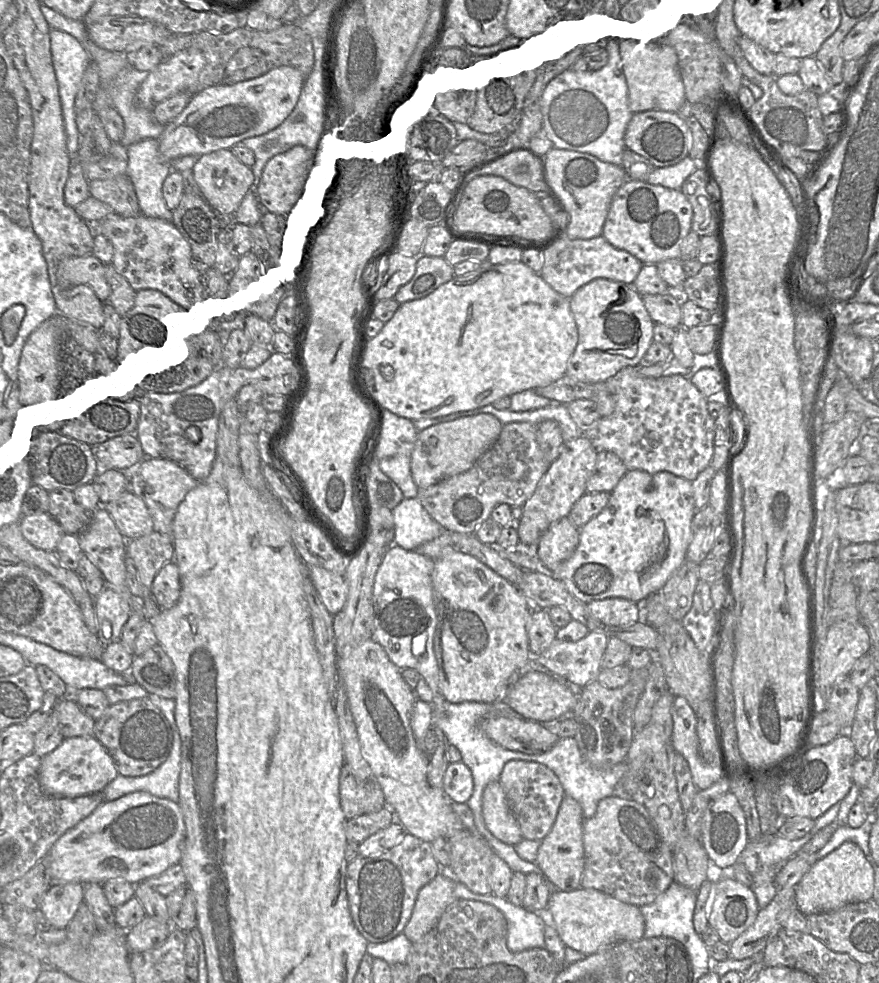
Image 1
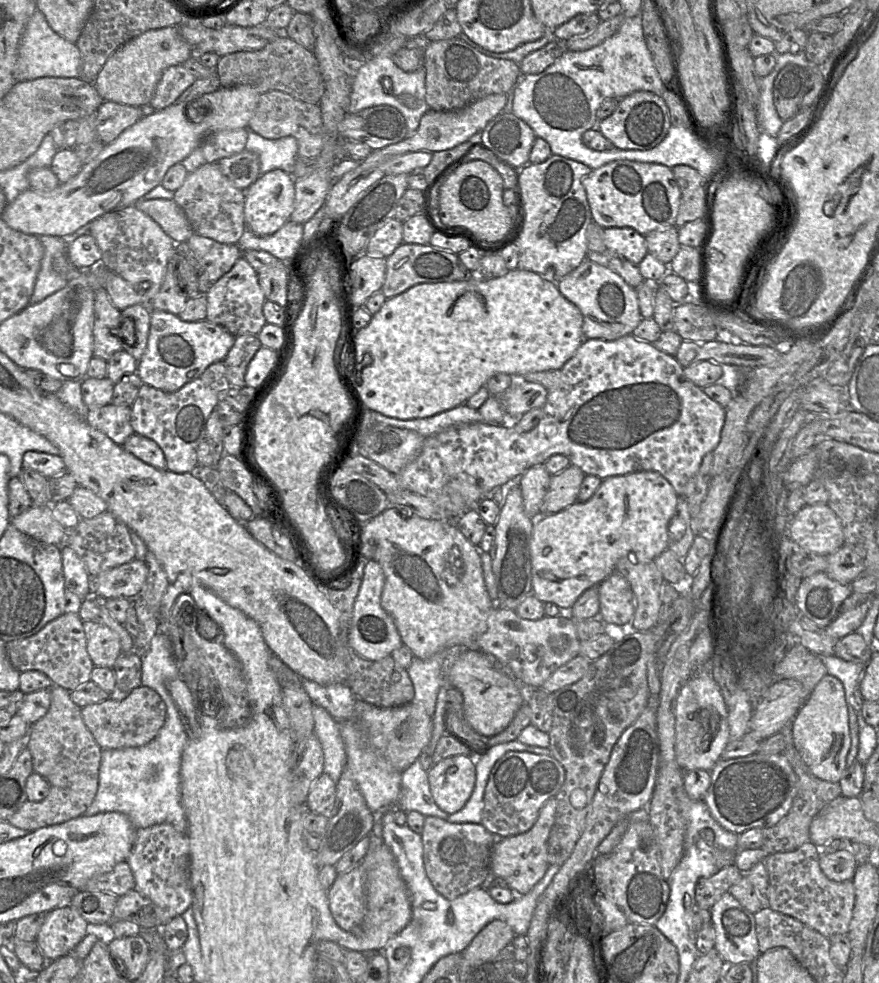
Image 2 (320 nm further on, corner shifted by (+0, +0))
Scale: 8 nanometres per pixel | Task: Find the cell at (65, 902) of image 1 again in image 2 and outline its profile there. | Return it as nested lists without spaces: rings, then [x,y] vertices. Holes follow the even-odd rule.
[[[71,905],[46,913],[36,942],[48,962],[66,956],[87,935],[88,922]]]

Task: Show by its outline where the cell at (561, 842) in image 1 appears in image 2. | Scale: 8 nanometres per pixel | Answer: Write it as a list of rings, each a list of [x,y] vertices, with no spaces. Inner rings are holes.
[[[549,798],[541,807],[534,825],[525,833],[496,839],[490,859],[491,873],[501,877],[509,885],[509,889],[524,895],[528,893],[545,875],[550,864],[547,858],[547,840],[555,821],[557,800]]]

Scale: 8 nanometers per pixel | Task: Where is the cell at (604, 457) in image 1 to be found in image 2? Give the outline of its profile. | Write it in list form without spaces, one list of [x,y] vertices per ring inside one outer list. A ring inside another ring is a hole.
[[[570,465],[551,476],[550,485],[541,505],[541,514],[557,513],[578,500],[585,473]]]

